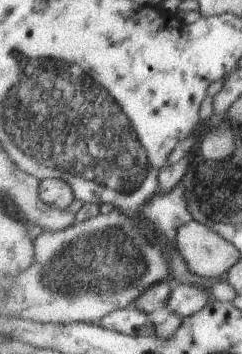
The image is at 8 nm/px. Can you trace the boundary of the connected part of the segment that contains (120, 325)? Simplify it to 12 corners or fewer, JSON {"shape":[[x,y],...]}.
{"shape":[[137,305],[108,314],[100,325],[132,336],[156,334]]}

